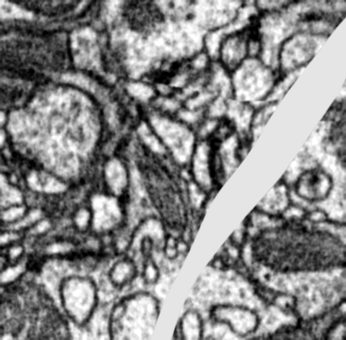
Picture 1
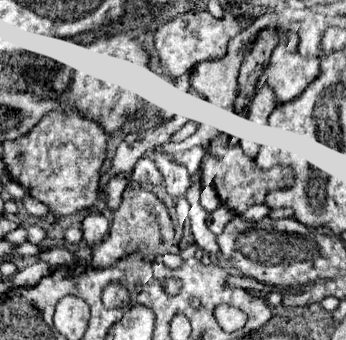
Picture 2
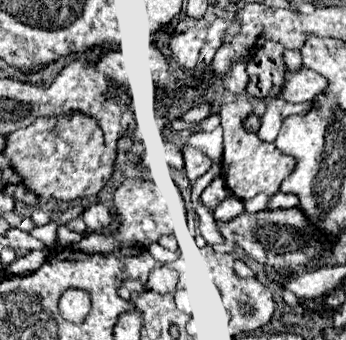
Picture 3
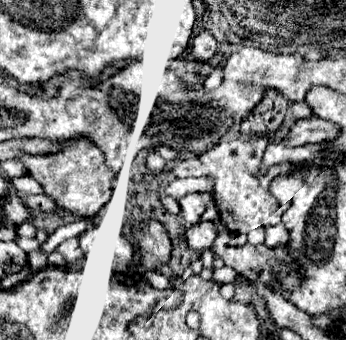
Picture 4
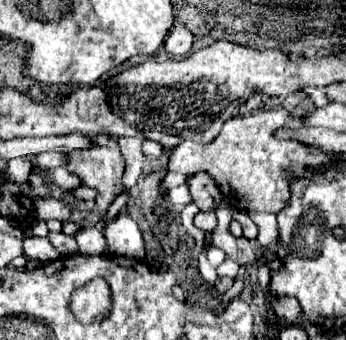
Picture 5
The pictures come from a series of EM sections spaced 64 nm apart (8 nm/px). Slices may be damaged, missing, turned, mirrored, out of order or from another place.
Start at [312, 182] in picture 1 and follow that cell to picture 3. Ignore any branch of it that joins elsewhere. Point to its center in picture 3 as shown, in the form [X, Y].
[254, 168]

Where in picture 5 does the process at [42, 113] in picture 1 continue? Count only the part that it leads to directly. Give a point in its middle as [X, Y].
[102, 169]

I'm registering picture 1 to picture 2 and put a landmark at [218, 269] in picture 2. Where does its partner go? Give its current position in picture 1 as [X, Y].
[234, 273]

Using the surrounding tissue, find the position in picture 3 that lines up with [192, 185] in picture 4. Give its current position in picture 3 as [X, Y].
[199, 148]

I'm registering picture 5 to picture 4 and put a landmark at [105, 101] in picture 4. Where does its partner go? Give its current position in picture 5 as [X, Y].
[103, 96]

